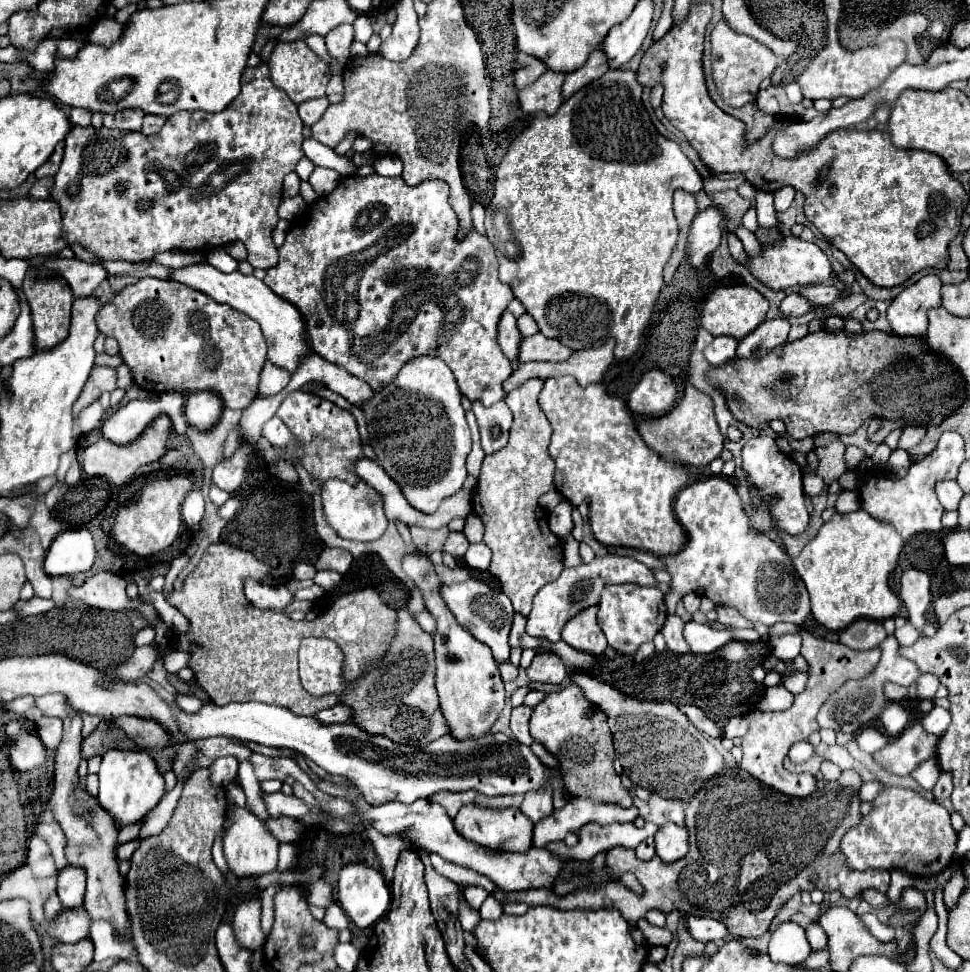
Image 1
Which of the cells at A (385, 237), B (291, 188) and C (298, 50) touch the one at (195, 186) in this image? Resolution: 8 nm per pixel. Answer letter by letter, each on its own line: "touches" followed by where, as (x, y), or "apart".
A: touches (277, 260)
B: touches (282, 182)
C: touches (279, 88)

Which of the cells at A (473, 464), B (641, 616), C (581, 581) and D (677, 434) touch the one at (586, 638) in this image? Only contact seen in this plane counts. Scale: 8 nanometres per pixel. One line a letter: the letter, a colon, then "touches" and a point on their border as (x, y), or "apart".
A: apart
B: touches (601, 628)
C: touches (574, 616)
D: apart

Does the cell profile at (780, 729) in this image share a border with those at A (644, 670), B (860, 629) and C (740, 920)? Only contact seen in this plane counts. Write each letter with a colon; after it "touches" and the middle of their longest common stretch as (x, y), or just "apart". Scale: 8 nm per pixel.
A: touches (793, 701)
B: touches (856, 649)
C: touches (774, 788)

